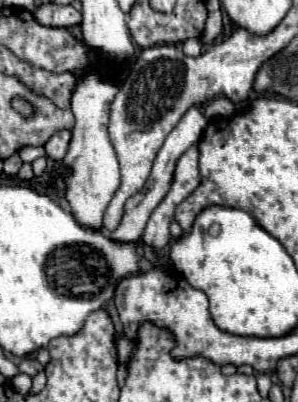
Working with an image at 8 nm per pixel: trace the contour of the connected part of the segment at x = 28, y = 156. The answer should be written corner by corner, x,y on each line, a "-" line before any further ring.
27,146
27,148
19,148
17,154
21,156
23,162
33,162
35,158
45,156
45,150
43,150
43,148
35,148
35,146

